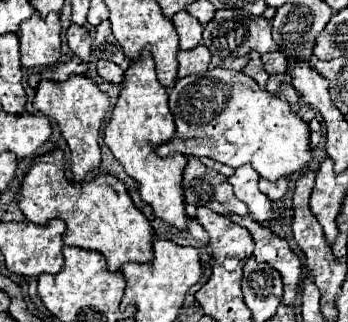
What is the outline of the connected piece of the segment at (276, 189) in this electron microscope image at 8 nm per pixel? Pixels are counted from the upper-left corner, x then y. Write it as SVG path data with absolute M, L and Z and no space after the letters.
M261 178L261 180L259 180L259 190L261 190L269 200L277 202L277 200L281 200L283 194L287 192L287 180L281 178L281 180L277 180L277 182L267 182L267 180Z

